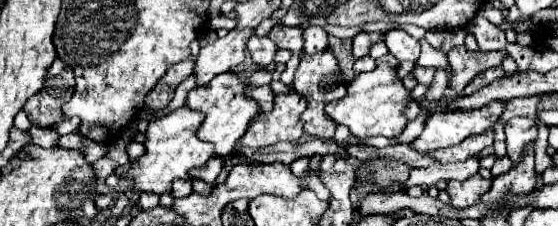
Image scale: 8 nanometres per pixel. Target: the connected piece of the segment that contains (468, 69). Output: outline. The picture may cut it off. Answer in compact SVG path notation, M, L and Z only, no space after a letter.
M455 47L447 53L453 77L449 83L449 89L455 91L457 95L463 93L463 89L467 87L467 83L483 73L485 69L497 67L501 65L505 53L503 51L469 51L465 47Z

